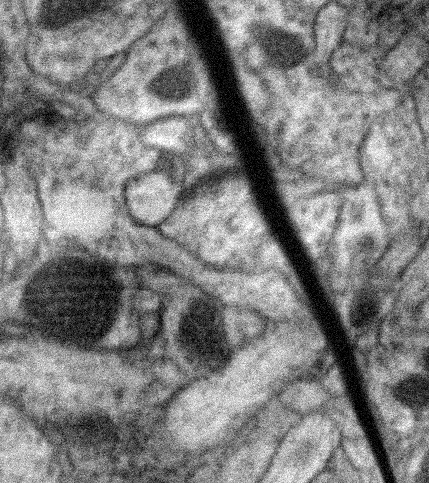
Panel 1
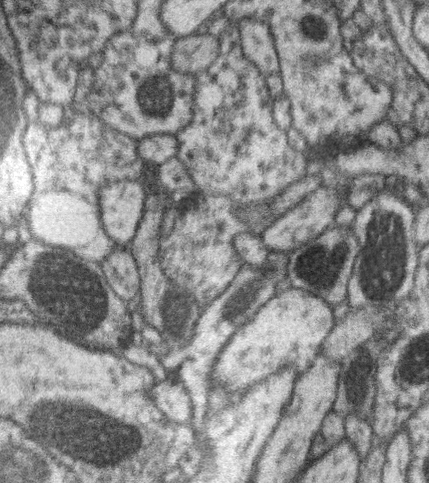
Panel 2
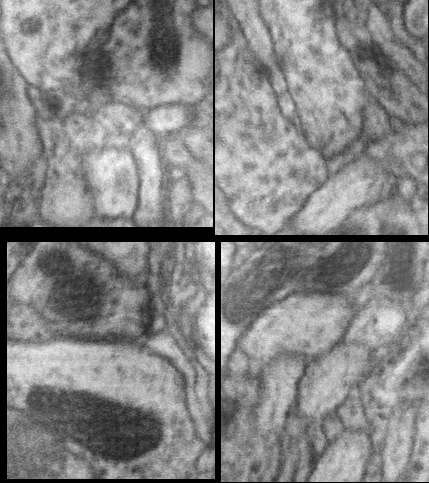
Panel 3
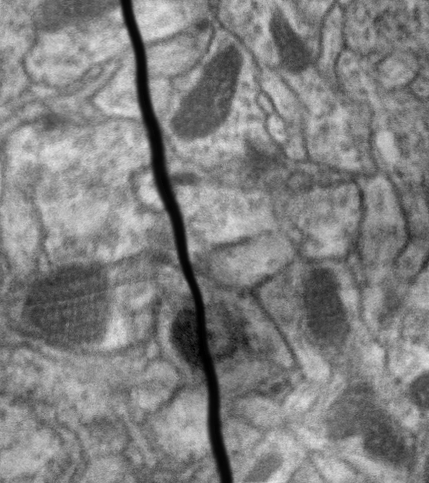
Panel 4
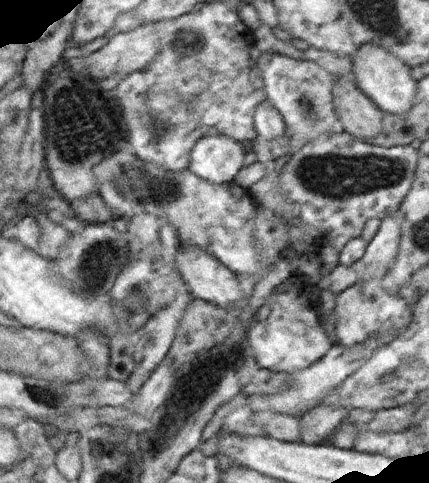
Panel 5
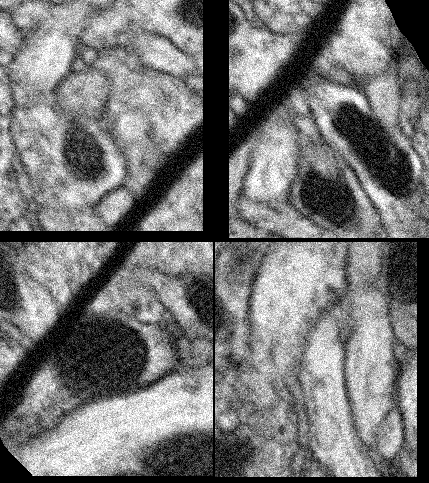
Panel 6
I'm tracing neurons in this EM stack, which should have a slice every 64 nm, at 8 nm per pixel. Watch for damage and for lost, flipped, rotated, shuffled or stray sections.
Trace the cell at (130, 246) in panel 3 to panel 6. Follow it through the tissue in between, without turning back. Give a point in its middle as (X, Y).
(145, 303)

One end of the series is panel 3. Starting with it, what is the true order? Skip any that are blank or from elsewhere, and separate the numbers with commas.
3, 2, 6, 1, 4, 5

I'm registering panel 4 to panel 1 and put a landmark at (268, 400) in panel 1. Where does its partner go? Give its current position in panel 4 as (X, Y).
(229, 416)

